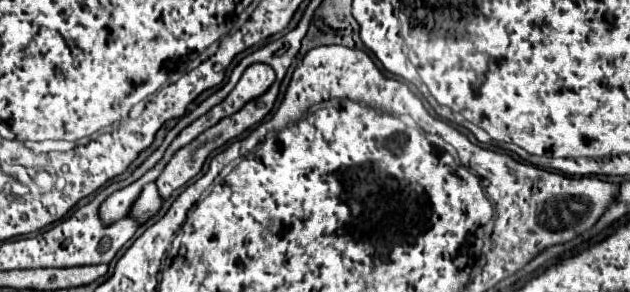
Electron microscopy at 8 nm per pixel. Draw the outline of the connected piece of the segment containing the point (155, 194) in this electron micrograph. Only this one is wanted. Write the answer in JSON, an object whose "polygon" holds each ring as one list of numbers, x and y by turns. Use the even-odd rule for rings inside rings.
{"polygon":[[152,182,152,184,146,184,146,186,142,188,140,196,134,200,134,204,132,204,128,216,134,218,138,224,146,224,150,218,154,218,154,216,160,212,162,202,164,202,164,200,162,200,162,196,160,196,156,184,154,184,154,182]]}

